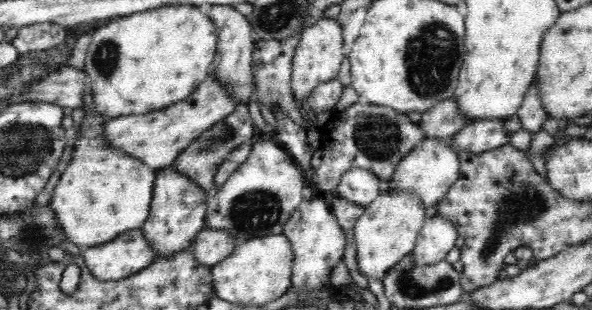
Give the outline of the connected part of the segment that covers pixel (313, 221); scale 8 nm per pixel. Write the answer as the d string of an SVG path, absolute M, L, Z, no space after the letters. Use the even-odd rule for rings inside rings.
M323 197L303 200L285 223L283 234L289 238L294 251L292 288L296 291L315 291L330 283L333 267L343 258L346 239L337 218Z

